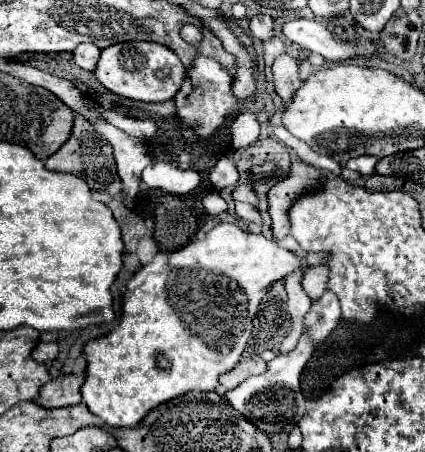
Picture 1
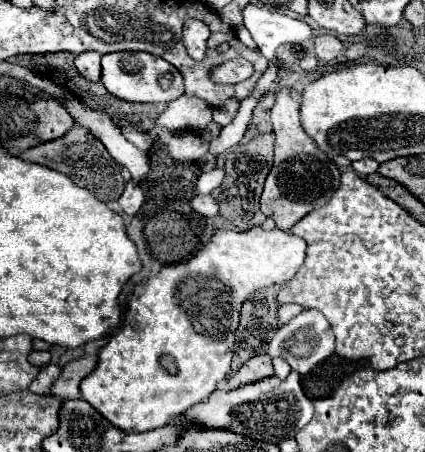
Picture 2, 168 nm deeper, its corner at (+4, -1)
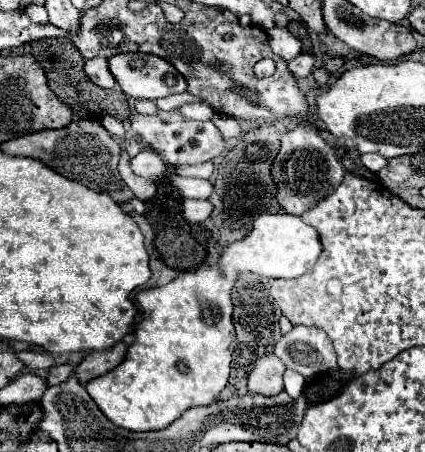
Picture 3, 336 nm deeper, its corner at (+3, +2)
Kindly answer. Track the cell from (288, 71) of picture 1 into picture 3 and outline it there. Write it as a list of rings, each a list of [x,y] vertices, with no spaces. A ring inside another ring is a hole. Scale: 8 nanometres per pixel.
[[[293,127],[281,135],[281,149],[273,161],[273,179],[277,183],[277,201],[279,205],[293,215],[303,215],[313,209],[325,195],[333,193],[341,185],[345,169],[335,155],[335,149],[327,145],[321,135],[309,127]]]

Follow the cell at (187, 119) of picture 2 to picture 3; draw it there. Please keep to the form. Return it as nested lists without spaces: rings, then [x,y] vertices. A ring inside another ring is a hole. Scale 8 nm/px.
[[[187,103],[179,107],[179,111],[185,113],[185,117],[191,117],[195,121],[209,121],[215,115],[215,111],[207,103]]]

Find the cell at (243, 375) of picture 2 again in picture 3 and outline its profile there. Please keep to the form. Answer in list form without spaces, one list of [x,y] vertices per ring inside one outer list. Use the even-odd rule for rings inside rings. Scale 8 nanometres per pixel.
[[[275,355],[263,357],[255,369],[249,373],[249,393],[261,395],[277,395],[283,391],[283,373],[285,365]]]

